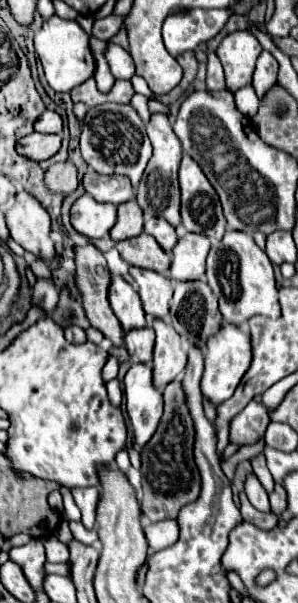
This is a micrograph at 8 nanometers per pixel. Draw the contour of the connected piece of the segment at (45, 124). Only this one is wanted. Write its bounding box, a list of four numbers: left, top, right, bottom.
[34,111,62,133]

